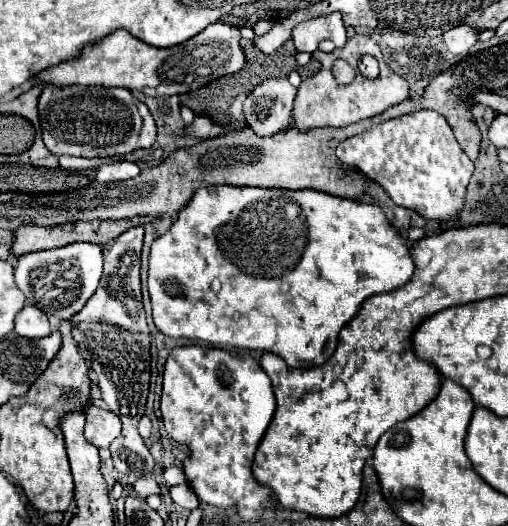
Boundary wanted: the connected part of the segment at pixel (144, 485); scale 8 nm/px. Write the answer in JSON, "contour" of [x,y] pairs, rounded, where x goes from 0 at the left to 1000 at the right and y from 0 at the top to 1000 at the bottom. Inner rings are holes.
{"contour":[[[295,905],[278,907],[262,920],[264,933],[281,949],[293,941],[315,939],[315,928]]]}

